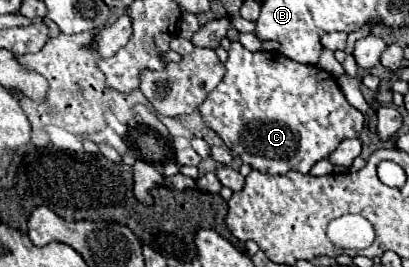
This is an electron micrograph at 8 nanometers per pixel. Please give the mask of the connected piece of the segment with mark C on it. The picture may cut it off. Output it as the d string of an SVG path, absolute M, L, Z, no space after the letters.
M238 41L232 43L226 61L226 75L218 87L206 97L198 107L204 123L220 135L226 147L260 173L308 173L314 163L326 159L344 139L358 137L364 129L364 115L354 109L344 93L340 91L336 79L316 65L302 65L282 57L278 51L252 53L244 49Z

